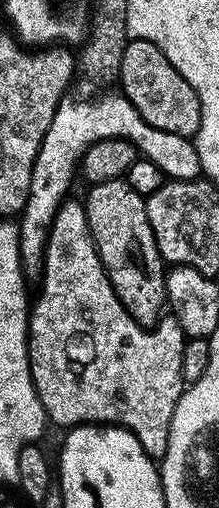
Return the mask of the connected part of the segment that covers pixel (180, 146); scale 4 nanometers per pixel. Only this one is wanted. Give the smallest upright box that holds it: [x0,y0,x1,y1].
[20,91,203,277]

